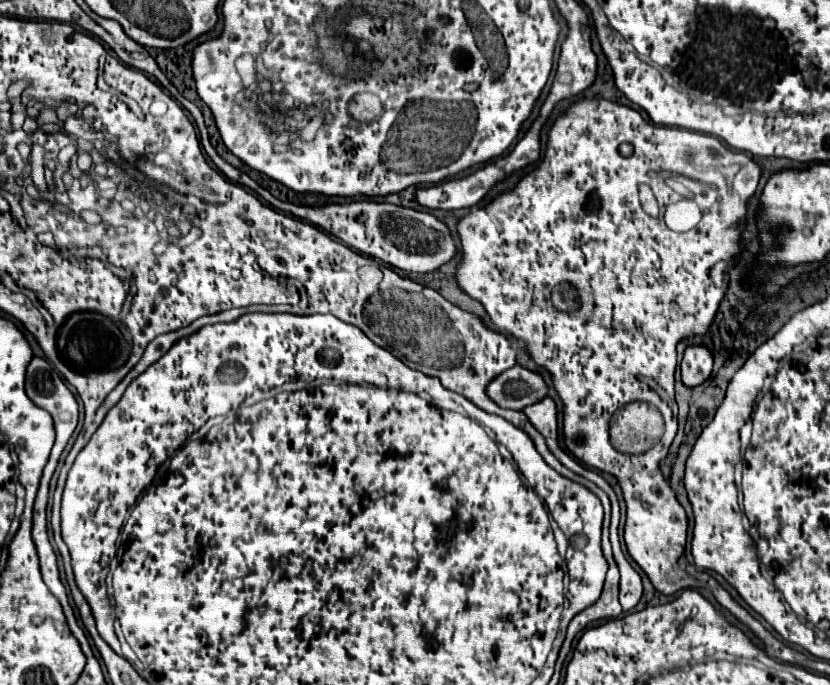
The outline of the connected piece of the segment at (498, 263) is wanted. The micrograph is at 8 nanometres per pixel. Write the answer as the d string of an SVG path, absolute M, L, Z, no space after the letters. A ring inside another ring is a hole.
M582 99L582 101L574 103L562 117L558 117L554 121L550 137L548 137L548 149L546 149L542 161L538 163L538 167L534 169L534 173L526 175L518 183L518 187L514 191L496 197L490 205L482 207L478 211L472 211L470 215L460 219L460 223L458 223L458 233L460 233L460 243L462 243L462 263L460 263L460 269L456 271L456 279L458 279L460 289L466 291L470 297L478 299L486 307L486 311L490 315L490 321L496 327L500 327L506 333L512 333L516 339L522 339L526 343L526 349L530 351L532 359L538 365L542 365L544 369L550 371L552 379L556 381L556 391L558 391L558 395L560 395L560 399L564 403L564 439L566 439L568 451L574 457L578 457L580 461L584 461L586 465L616 475L618 483L622 485L626 507L628 507L626 509L626 525L624 525L624 541L626 541L628 553L646 571L646 575L650 577L654 587L664 595L672 595L672 593L676 593L680 589L686 589L688 585L690 587L704 587L708 583L708 579L710 579L710 575L706 575L702 569L690 565L684 559L688 517L686 517L684 507L678 503L672 487L666 483L666 479L662 477L662 473L658 469L660 459L666 457L668 447L670 447L670 443L672 443L672 439L676 435L676 415L678 415L678 407L676 407L676 401L674 401L676 343L680 339L684 339L684 337L702 335L702 333L708 331L708 327L710 327L710 323L712 323L712 319L714 319L714 315L718 311L718 303L720 303L720 299L724 295L724 289L720 289L720 287L716 287L712 283L712 279L708 277L708 271L718 261L724 261L724 257L728 257L728 261L732 261L732 257L736 253L740 253L738 239L740 239L742 225L744 225L746 203L754 195L754 191L758 187L758 179L760 179L760 167L750 157L744 157L744 153L738 153L738 151L732 151L730 147L726 147L718 137L702 135L698 131L688 131L688 129L674 129L674 127L654 125L654 123L642 119L642 115L638 111L634 111L632 107L618 105L618 103L608 101L608 99ZM622 143L632 145L632 155L622 155L620 153ZM642 184L652 187L653 195L659 207L657 216L651 216L643 209L639 197L639 186ZM680 199L692 199L702 209L700 223L694 229L686 231L686 233L676 233L676 231L668 229L666 223L664 223L666 205L670 205L674 201L680 201ZM632 401L646 401L646 403L654 405L656 409L660 409L660 413L664 417L664 427L666 427L660 443L656 443L652 449L648 449L646 453L640 453L640 455L620 453L610 443L610 419L614 417L614 413L620 407L624 407L624 405L628 405Z

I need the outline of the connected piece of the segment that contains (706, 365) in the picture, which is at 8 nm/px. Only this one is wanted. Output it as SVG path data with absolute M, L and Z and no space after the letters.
M688 345L684 349L680 371L682 381L688 387L704 383L712 373L712 351L708 351L708 347L704 345Z

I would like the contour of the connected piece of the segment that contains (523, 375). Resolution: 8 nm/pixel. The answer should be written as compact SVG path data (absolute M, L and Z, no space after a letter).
M514 365L488 385L488 395L500 407L524 409L548 395L548 383L540 373L528 371L522 365Z

